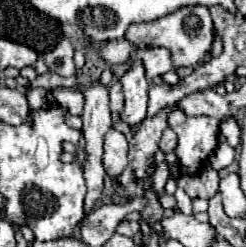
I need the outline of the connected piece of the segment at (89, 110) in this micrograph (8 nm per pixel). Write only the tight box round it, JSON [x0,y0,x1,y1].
[83,84,113,214]

